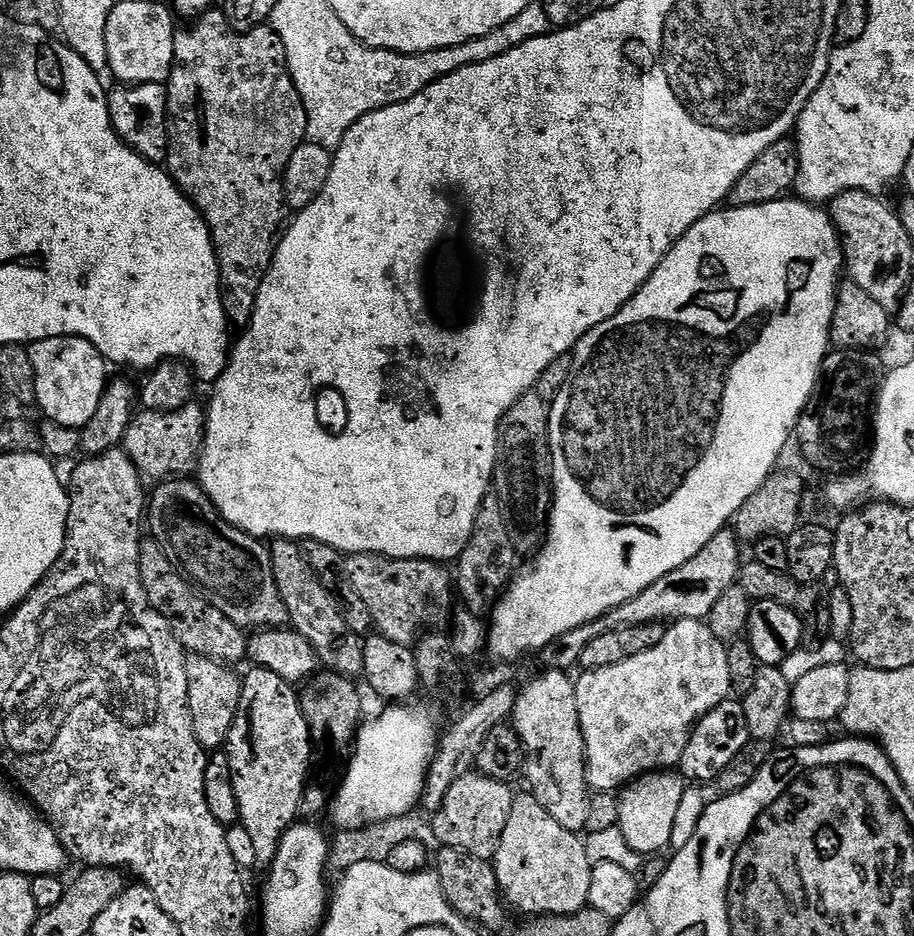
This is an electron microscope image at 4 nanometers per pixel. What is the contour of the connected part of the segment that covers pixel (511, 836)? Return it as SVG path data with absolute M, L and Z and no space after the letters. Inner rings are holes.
M531 794L513 795L510 806L510 819L506 822L506 830L502 830L502 842L498 842L498 850L494 857L496 877L500 883L503 899L512 904L525 917L534 916L573 916L588 907L590 898L590 874L592 862L587 857L587 846L577 833L566 830L538 802L538 798Z

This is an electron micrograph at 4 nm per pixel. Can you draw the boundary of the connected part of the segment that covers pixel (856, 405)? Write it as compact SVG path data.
M832 350L825 356L820 367L820 377L808 405L796 423L795 443L800 443L800 452L808 464L813 464L820 472L827 474L848 474L861 467L866 456L866 445L870 440L870 417L874 412L874 401L877 399L881 383L886 375L886 368L880 365L877 353L872 350Z

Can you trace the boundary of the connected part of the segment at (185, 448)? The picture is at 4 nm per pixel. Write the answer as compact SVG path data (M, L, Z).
M189 402L178 410L170 410L168 413L141 411L133 415L130 426L124 435L123 449L134 462L134 466L140 471L141 477L152 479L152 482L163 482L169 478L180 478L197 467L200 458L200 447L204 444L204 422L206 412L196 402Z

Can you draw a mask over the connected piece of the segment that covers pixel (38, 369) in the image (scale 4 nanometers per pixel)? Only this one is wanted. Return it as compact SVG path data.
M77 336L46 338L28 348L34 362L37 409L44 411L44 420L53 420L58 426L81 429L94 418L98 402L102 402L104 388L110 383L109 365L101 352L90 342Z

